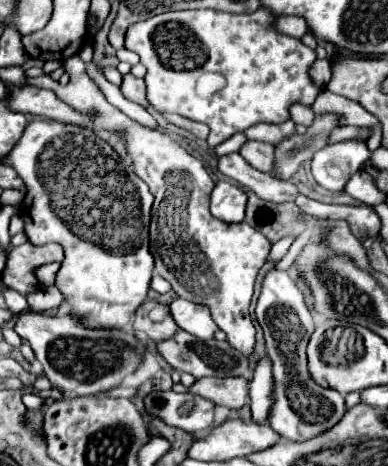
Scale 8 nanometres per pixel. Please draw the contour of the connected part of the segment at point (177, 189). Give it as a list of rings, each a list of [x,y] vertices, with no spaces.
[[[78,54],[68,58],[64,64],[66,72],[70,74],[68,86],[60,86],[48,74],[27,77],[27,84],[56,90],[56,94],[76,110],[80,108],[82,112],[96,114],[94,130],[108,130],[124,136],[126,152],[132,158],[136,174],[154,194],[150,222],[150,254],[154,256],[154,270],[172,284],[176,296],[196,304],[206,304],[214,322],[220,326],[220,330],[226,332],[228,342],[244,356],[248,356],[254,350],[256,334],[248,308],[258,270],[264,266],[270,254],[270,240],[246,222],[226,224],[216,220],[208,210],[214,182],[204,164],[188,154],[188,150],[174,142],[170,136],[134,122],[118,108],[108,104],[100,88],[88,78],[86,64]]]

